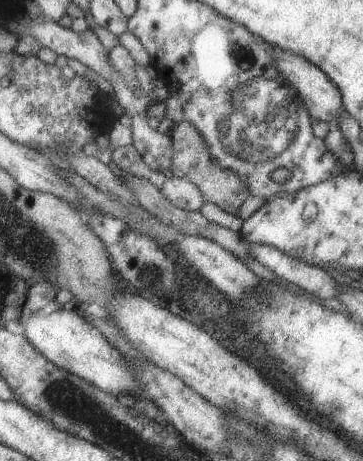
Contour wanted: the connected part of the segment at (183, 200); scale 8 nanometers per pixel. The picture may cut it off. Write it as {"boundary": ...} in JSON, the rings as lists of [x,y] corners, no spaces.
{"boundary":[[[174,177],[166,179],[160,187],[160,193],[168,203],[172,203],[174,207],[184,209],[188,213],[198,211],[200,205],[204,203],[202,193],[196,189],[196,185],[192,185],[190,181],[184,181],[184,179],[174,179]]]}

